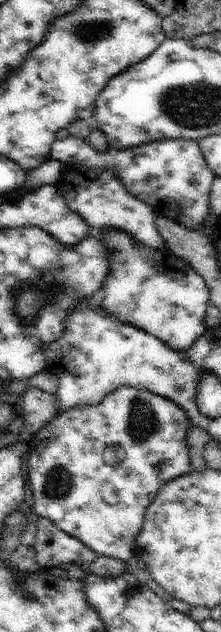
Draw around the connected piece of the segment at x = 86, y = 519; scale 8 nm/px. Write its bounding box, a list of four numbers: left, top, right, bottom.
[26,386,192,563]

